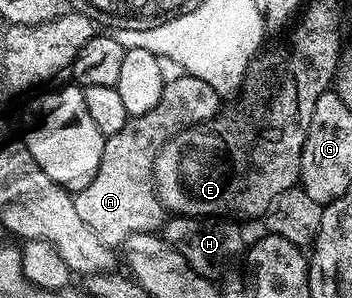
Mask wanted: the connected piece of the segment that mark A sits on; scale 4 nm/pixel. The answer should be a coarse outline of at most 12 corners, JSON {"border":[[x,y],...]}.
{"border":[[167,82],[155,110],[106,136],[75,214],[106,246],[164,229],[157,155],[223,98]]}

